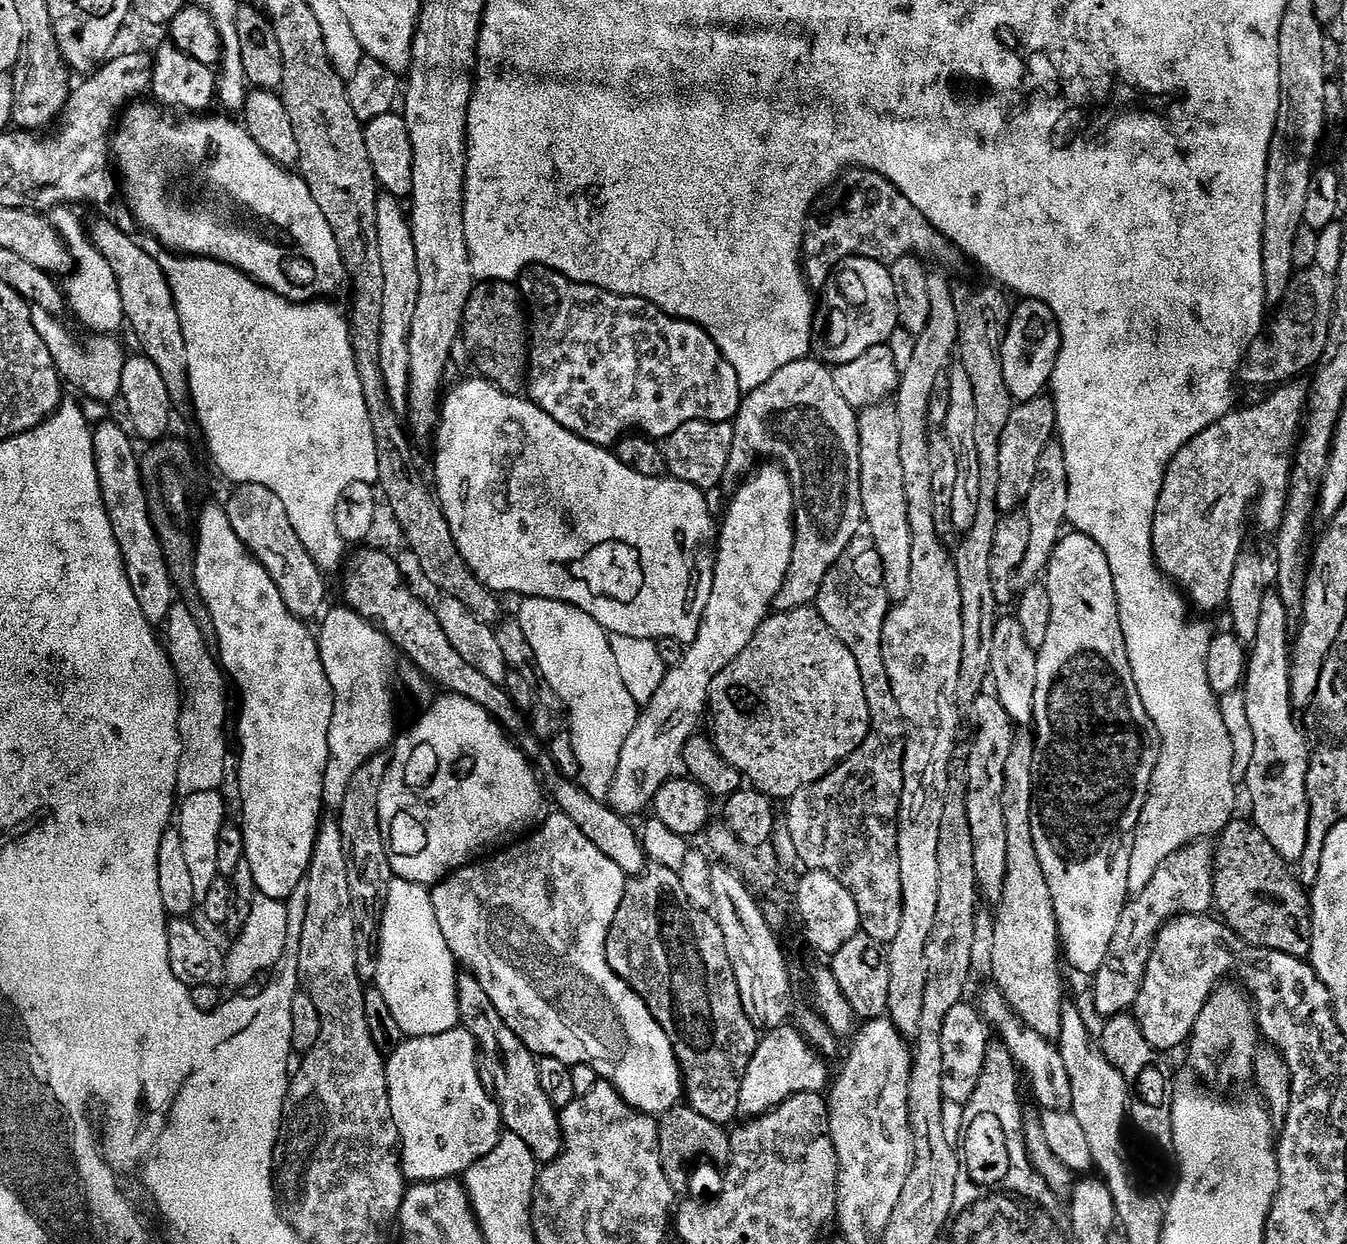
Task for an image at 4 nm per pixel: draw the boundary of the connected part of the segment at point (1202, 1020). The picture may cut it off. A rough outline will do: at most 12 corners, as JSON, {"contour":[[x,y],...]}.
{"contour":[[1239,983],[1217,985],[1188,1039],[1193,1068],[1249,1083],[1260,1047]]}

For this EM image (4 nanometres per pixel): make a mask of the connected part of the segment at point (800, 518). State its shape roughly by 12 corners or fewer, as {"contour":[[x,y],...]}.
{"contour":[[805,358],[747,393],[729,477],[796,495],[774,608],[807,608],[865,523],[860,417]]}

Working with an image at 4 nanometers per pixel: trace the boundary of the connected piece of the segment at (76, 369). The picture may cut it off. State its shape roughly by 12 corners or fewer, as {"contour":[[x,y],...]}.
{"contour":[[44,307],[31,320],[60,377],[98,402],[119,399],[126,352],[83,344]]}

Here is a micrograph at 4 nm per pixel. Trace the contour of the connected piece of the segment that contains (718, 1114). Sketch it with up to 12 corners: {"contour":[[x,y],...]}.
{"contour":[[679,872],[624,887],[608,964],[670,1038],[687,1107],[728,1126],[758,1029]]}

